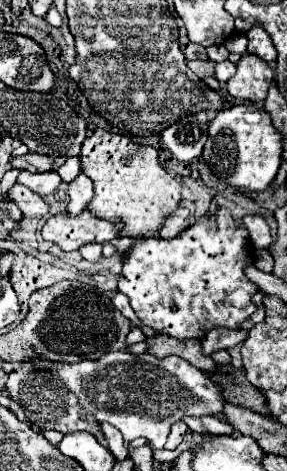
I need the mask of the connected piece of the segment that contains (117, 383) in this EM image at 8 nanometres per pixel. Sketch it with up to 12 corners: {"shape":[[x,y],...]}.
{"shape":[[130,351],[44,367],[126,443],[164,449],[226,399],[178,355]]}

